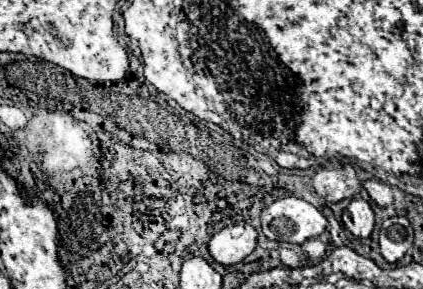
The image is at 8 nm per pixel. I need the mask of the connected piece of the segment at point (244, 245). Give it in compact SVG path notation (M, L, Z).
M249 223L227 225L209 241L209 253L221 265L233 265L251 255L259 245L257 231Z

